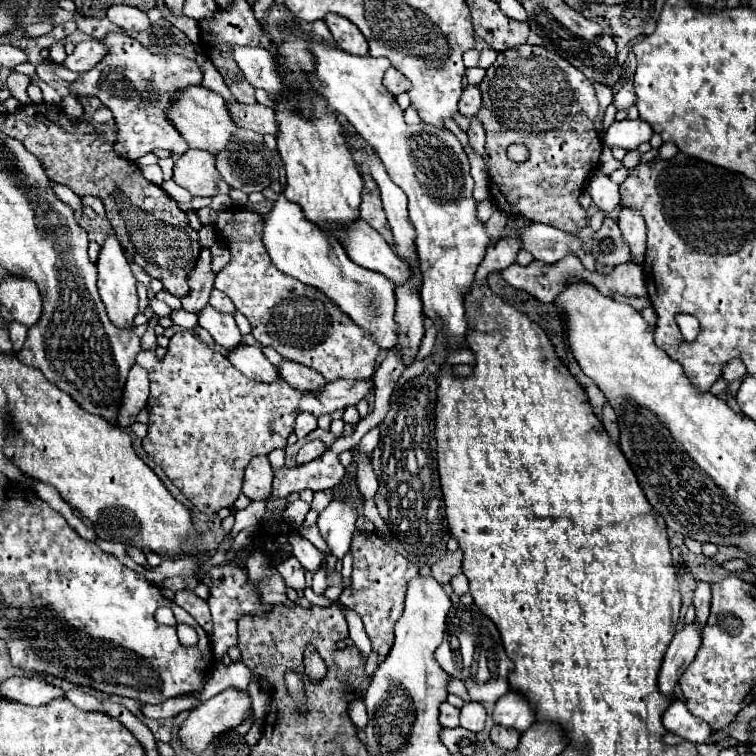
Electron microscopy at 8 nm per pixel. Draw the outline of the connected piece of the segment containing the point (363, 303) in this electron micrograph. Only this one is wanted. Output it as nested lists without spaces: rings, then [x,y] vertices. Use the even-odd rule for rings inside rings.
[[[280,195],[274,209],[264,219],[264,247],[272,263],[282,273],[328,295],[328,299],[336,303],[336,307],[358,327],[362,327],[380,349],[388,351],[396,345],[398,327],[394,321],[394,285],[378,271],[352,263],[344,253],[344,247],[330,233],[308,221],[300,207],[284,199],[284,195]]]

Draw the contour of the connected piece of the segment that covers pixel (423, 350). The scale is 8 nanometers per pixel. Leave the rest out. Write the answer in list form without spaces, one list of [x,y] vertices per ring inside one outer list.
[[[427,317],[425,319],[424,328],[425,328],[425,334],[422,339],[419,352],[417,355],[418,361],[423,360],[425,357],[427,357],[432,353],[432,351],[434,350],[433,347],[437,341],[436,339],[437,339],[438,332],[434,324],[432,323],[432,321],[429,320]]]

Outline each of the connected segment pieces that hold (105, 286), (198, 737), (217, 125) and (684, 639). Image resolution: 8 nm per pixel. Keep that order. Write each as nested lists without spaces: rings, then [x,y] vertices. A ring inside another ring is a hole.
[[[108,237],[102,251],[100,251],[100,257],[98,257],[98,291],[100,291],[100,297],[106,305],[106,313],[108,317],[112,319],[112,323],[116,327],[122,327],[122,329],[134,329],[134,317],[138,315],[138,293],[136,293],[136,279],[130,271],[130,265],[124,257],[124,251],[120,247],[120,243],[116,241],[116,237]]]
[[[226,689],[222,691],[220,695],[200,703],[200,707],[192,709],[188,719],[182,723],[180,731],[178,731],[178,737],[180,737],[180,743],[184,749],[188,751],[194,751],[196,755],[200,755],[208,745],[212,745],[220,735],[224,735],[226,731],[238,727],[244,717],[250,713],[250,695],[246,691],[240,691],[240,689]]]
[[[190,85],[178,93],[172,95],[172,101],[168,105],[168,111],[164,113],[168,115],[166,119],[176,127],[176,131],[180,131],[180,135],[186,139],[186,143],[192,149],[204,149],[210,153],[218,153],[222,151],[224,143],[230,141],[232,131],[236,129],[236,125],[232,123],[228,109],[226,109],[226,101],[222,101],[222,97],[202,85]]]
[[[696,623],[676,631],[672,643],[666,649],[660,673],[658,673],[658,689],[662,695],[670,695],[680,679],[680,675],[686,671],[686,667],[692,663],[696,651],[700,649],[702,631],[696,627]]]

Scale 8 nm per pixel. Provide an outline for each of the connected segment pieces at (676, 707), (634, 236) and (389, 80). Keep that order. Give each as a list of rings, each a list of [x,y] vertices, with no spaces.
[[[676,699],[668,705],[668,709],[662,715],[662,725],[666,731],[672,731],[692,743],[706,743],[706,739],[712,735],[712,727],[708,727],[708,723],[704,723],[704,719],[696,719],[684,707],[684,701],[680,701],[680,699]]]
[[[622,207],[620,217],[618,217],[618,225],[622,229],[624,239],[630,245],[630,253],[632,257],[644,259],[644,251],[646,251],[646,223],[640,215],[640,211],[632,209],[632,207]]]
[[[390,67],[386,73],[384,73],[384,87],[394,93],[394,95],[400,95],[400,93],[406,93],[412,89],[412,83],[400,73],[396,71],[394,67]]]

